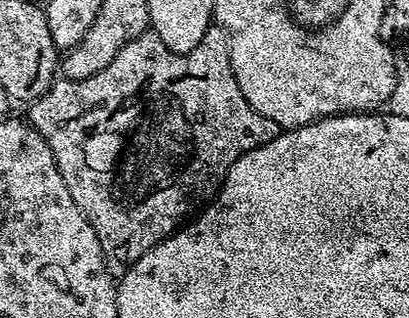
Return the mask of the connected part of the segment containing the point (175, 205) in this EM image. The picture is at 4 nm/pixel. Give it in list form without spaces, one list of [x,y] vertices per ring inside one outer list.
[[[211,23],[204,39],[195,49],[187,53],[177,53],[168,47],[164,47],[164,43],[152,31],[141,33],[139,37],[133,37],[119,51],[116,59],[112,59],[112,63],[108,63],[108,67],[104,67],[104,71],[79,81],[55,80],[54,85],[47,91],[46,95],[33,102],[29,109],[28,120],[30,124],[45,137],[58,164],[60,175],[64,175],[64,183],[68,187],[76,207],[80,207],[82,214],[90,220],[96,235],[100,239],[100,247],[106,260],[106,269],[115,279],[123,277],[130,270],[134,261],[140,259],[140,255],[144,255],[149,249],[156,247],[164,238],[175,232],[191,216],[190,208],[194,208],[194,211],[201,210],[217,194],[220,188],[218,180],[226,176],[232,167],[232,163],[236,163],[236,159],[240,159],[248,151],[276,139],[280,132],[280,126],[276,122],[260,115],[260,111],[253,109],[248,103],[248,99],[244,99],[244,91],[240,91],[240,83],[236,83],[236,75],[232,71],[230,36],[217,23]]]

